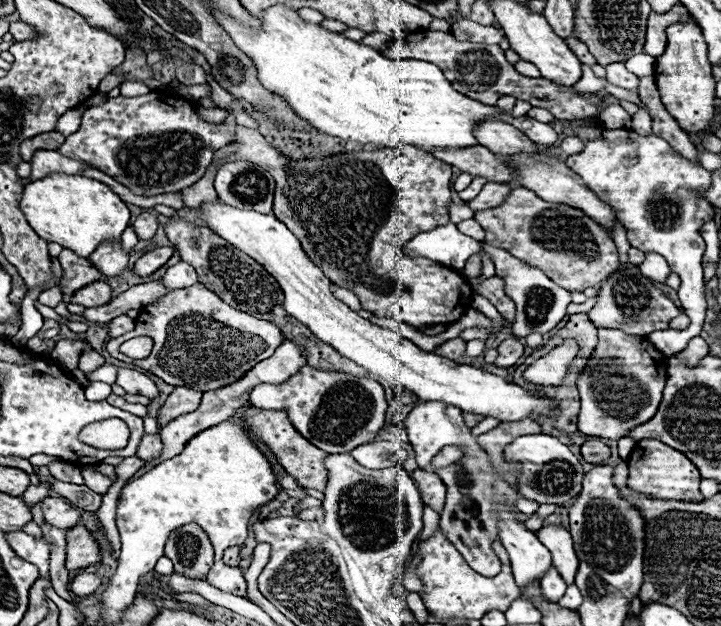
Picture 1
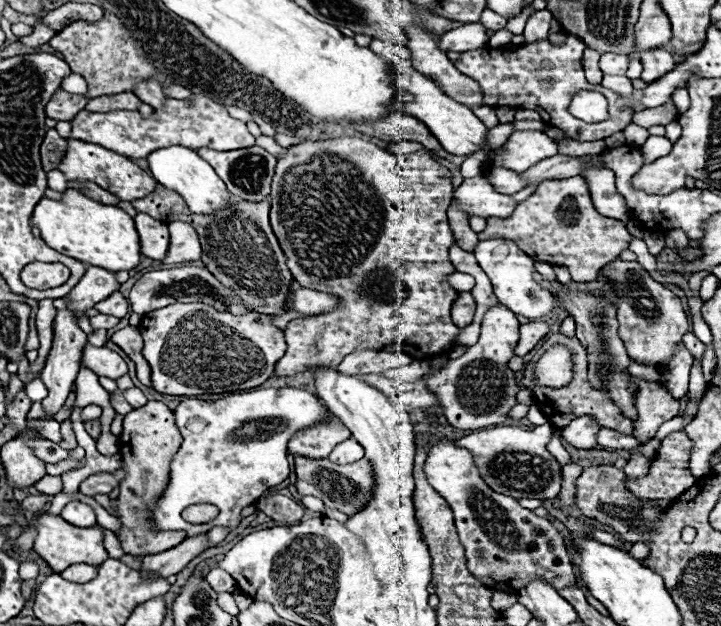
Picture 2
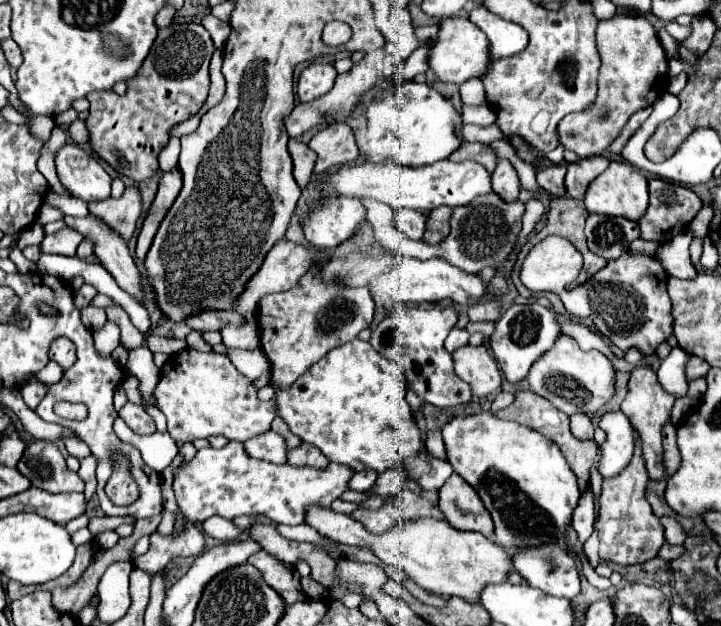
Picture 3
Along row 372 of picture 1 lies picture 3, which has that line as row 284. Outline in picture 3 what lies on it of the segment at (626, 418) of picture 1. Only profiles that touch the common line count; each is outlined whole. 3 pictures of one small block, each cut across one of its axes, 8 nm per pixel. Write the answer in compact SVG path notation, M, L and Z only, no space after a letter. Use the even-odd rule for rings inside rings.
M626 252L616 260L610 260L602 270L590 276L584 284L570 292L562 292L560 298L568 312L580 318L592 318L602 336L606 336L620 350L638 348L642 356L656 352L656 346L672 336L672 302L666 292L666 270L656 256Z

